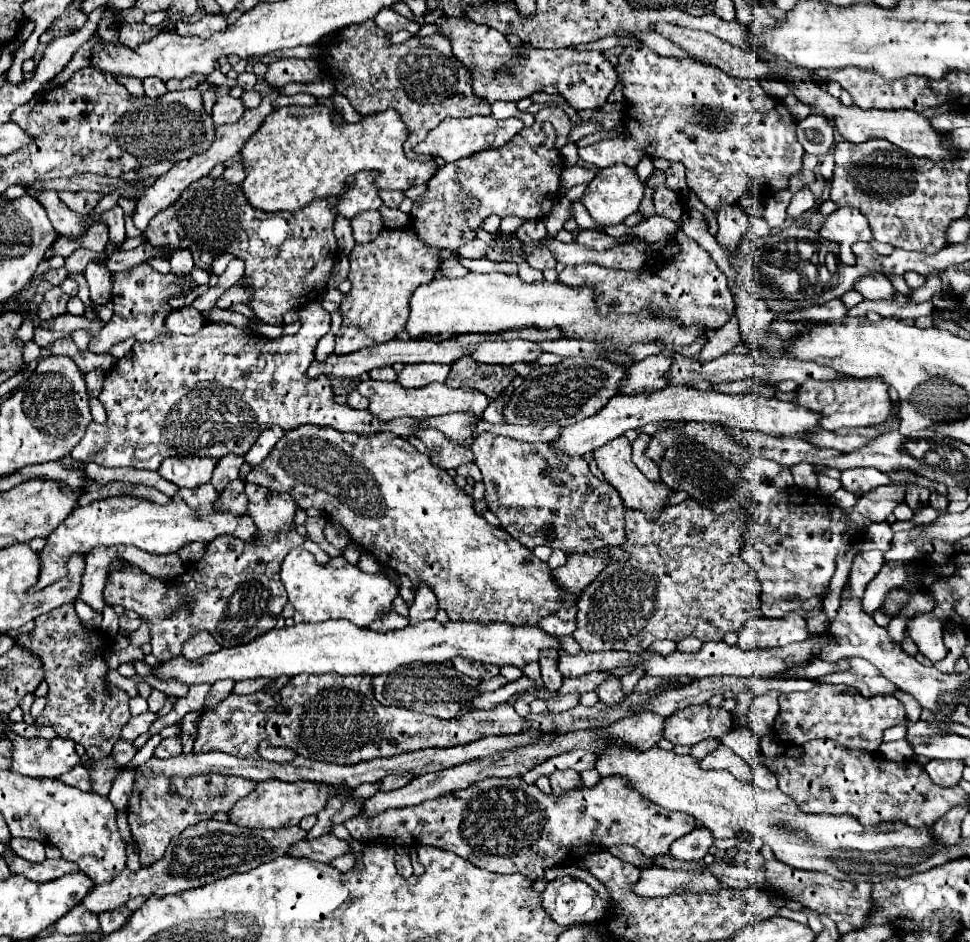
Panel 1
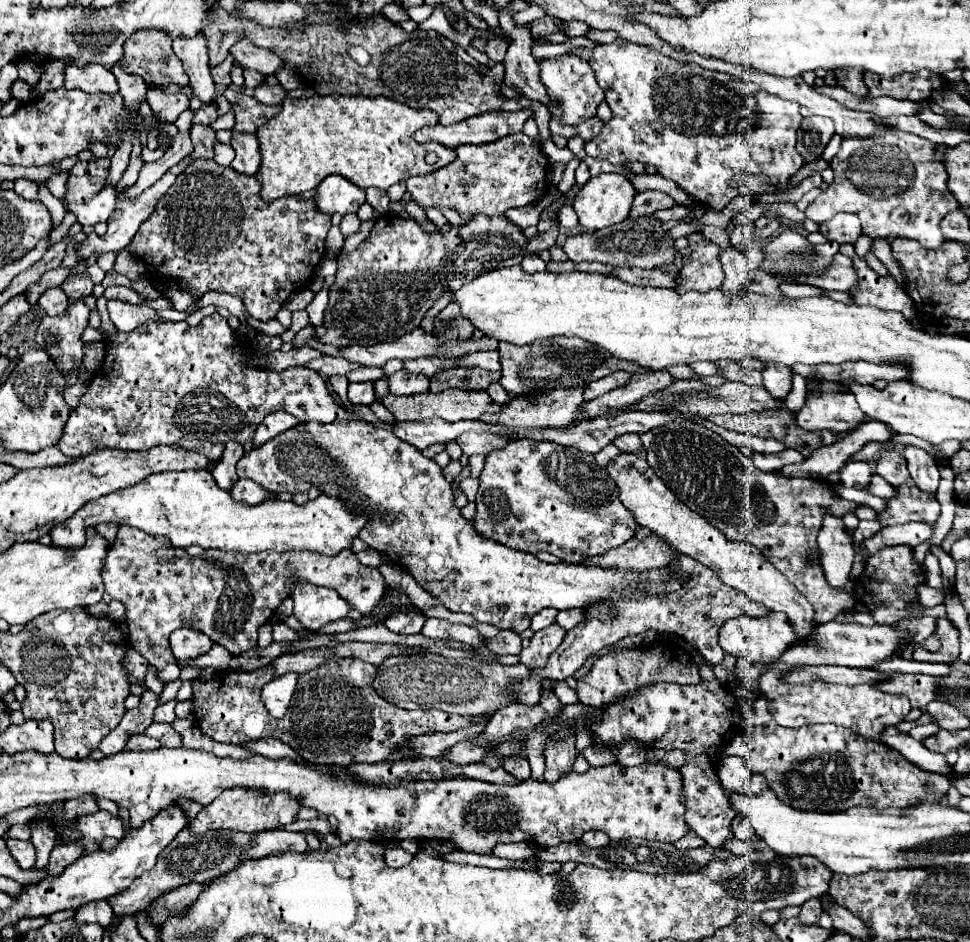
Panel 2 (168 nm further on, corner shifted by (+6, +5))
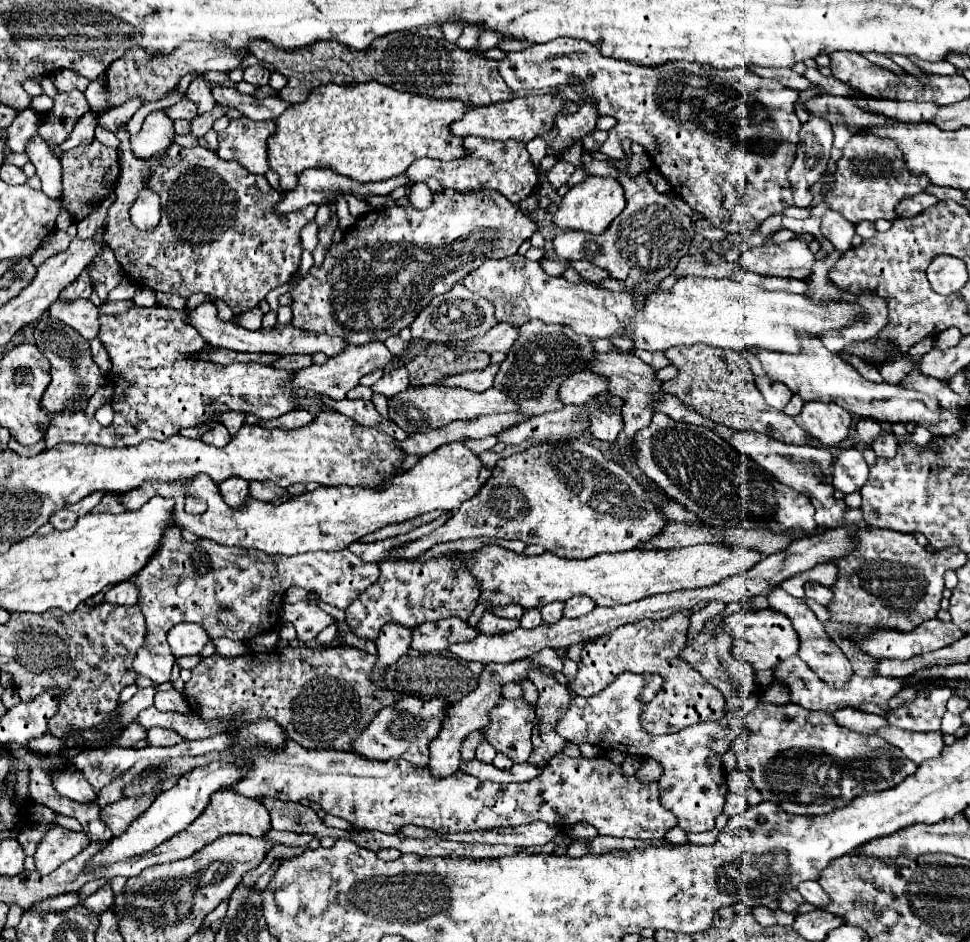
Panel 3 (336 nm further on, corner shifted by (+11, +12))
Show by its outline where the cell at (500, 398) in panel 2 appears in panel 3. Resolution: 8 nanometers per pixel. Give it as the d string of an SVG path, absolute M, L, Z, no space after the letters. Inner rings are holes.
M490 364L482 371L468 371L468 373L460 373L454 377L448 377L446 381L442 381L440 385L446 387L464 387L470 391L486 391L492 387L494 383L494 375L498 372L500 364Z

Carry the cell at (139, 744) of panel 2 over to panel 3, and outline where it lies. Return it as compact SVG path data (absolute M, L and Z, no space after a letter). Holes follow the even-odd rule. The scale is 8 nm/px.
M152 727L152 729L146 729L146 741L156 747L170 747L170 745L176 745L178 741L182 741L182 737L170 729Z

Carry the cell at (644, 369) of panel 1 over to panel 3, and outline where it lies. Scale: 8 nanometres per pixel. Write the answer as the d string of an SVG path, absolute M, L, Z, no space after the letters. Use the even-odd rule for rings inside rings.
M574 373L560 387L560 401L564 405L580 405L608 389L608 381L604 377L596 377L596 373Z

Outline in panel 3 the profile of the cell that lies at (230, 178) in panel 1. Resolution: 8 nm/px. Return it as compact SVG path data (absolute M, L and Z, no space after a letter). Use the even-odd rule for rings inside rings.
M248 117L230 119L230 125L218 133L218 155L224 159L236 159L250 173L264 175L266 163L266 139L274 133L272 121L250 121Z

